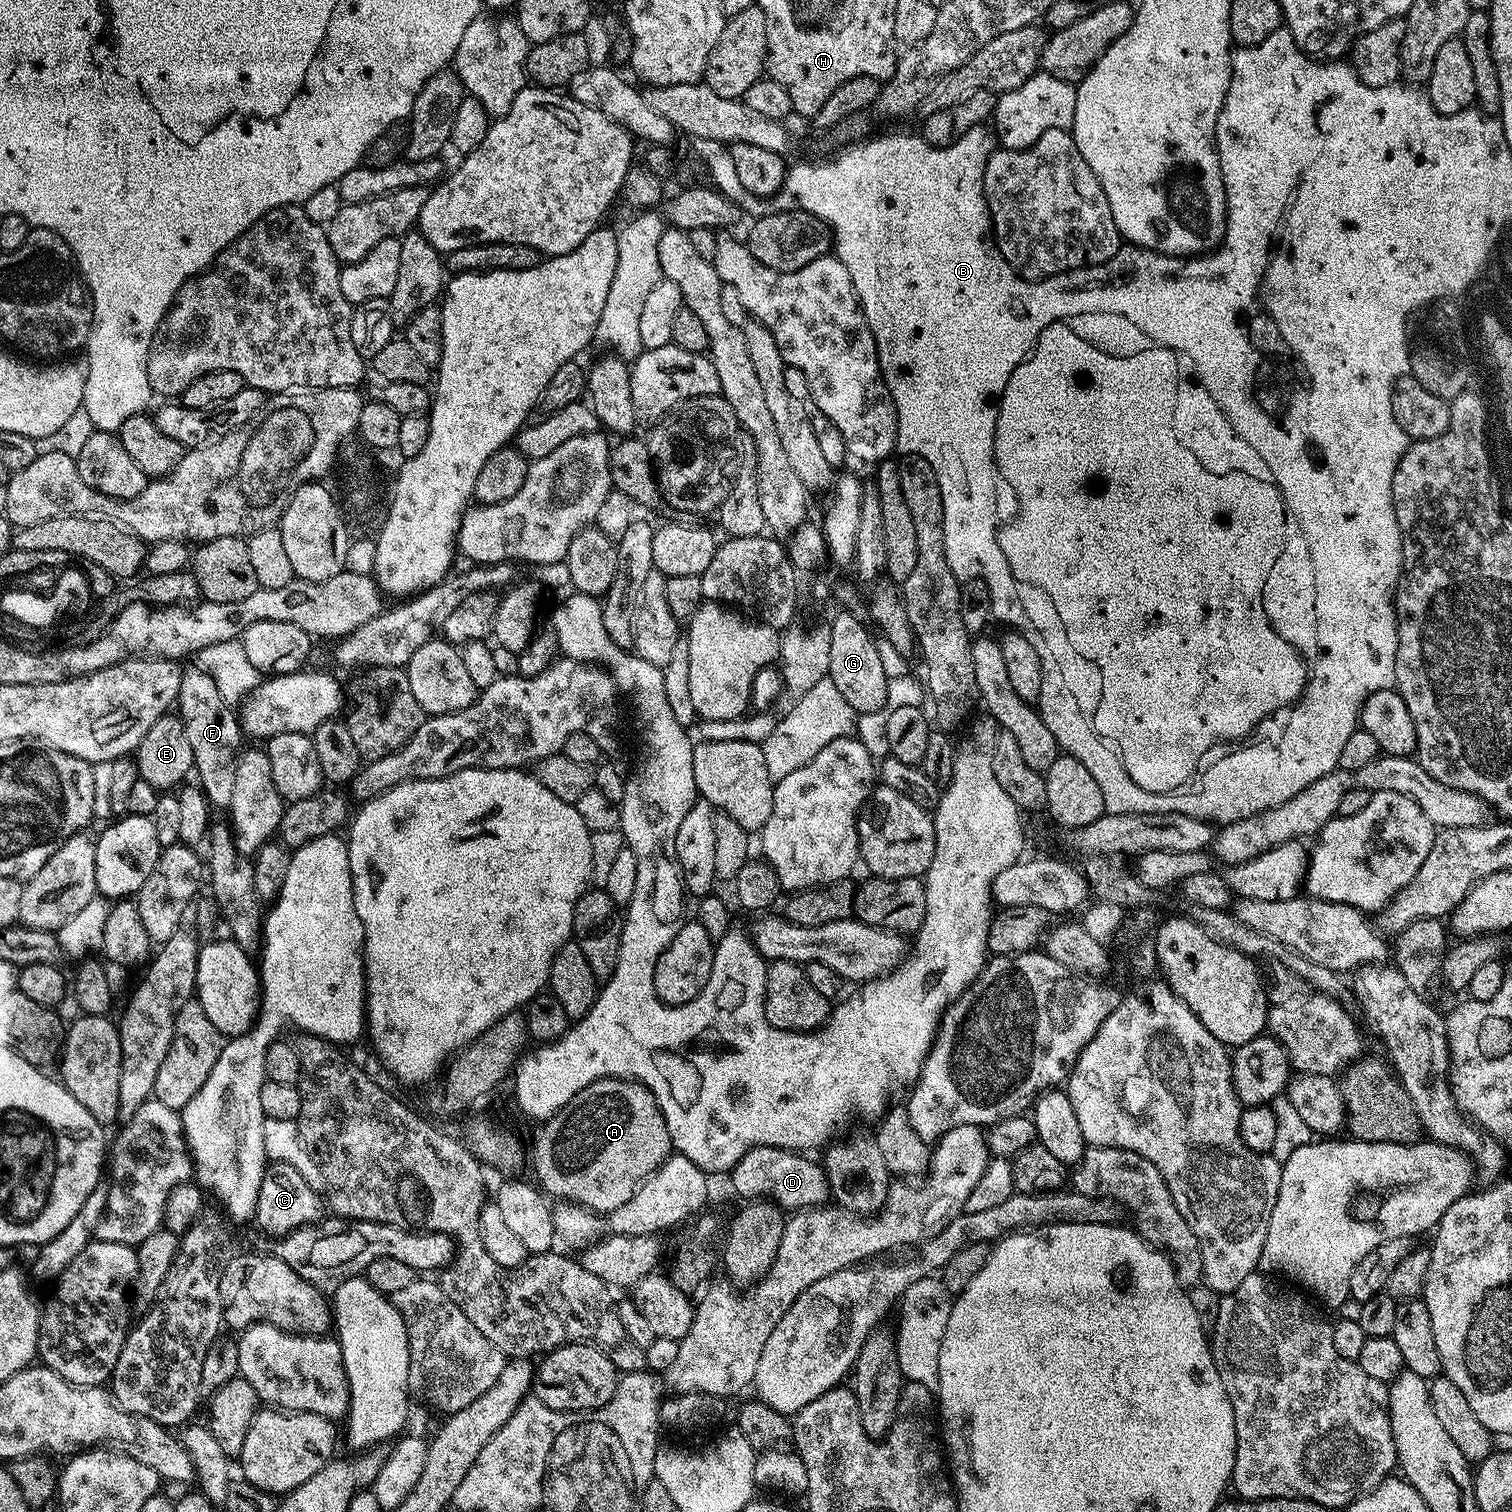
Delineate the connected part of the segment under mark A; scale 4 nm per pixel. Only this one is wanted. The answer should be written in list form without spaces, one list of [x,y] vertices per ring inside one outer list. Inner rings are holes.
[[[599,1080],[586,1086],[586,1090],[574,1094],[566,1106],[559,1108],[549,1120],[543,1121],[539,1128],[540,1133],[532,1144],[535,1183],[549,1197],[557,1196],[557,1201],[587,1208],[597,1214],[613,1212],[622,1206],[622,1202],[630,1202],[640,1185],[653,1176],[674,1152],[670,1130],[654,1094],[635,1080]]]

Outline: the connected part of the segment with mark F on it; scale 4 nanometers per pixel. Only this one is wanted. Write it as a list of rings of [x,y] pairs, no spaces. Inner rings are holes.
[[[199,666],[183,669],[176,704],[180,720],[186,726],[186,736],[190,738],[190,750],[194,750],[194,772],[200,775],[199,787],[208,795],[213,809],[226,810],[234,798],[234,777],[242,751],[242,729],[237,709],[222,698],[214,678]]]

